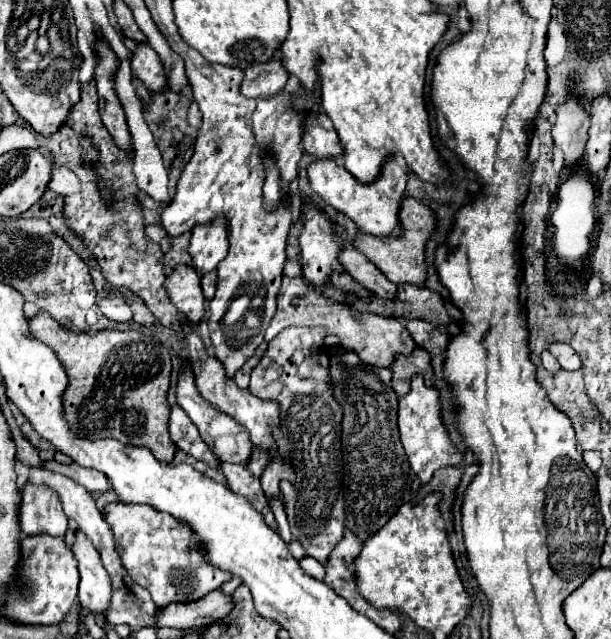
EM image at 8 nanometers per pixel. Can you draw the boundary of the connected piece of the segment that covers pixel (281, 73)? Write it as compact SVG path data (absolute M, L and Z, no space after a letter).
M268 60L264 64L256 64L244 72L244 80L240 92L244 98L274 98L282 92L288 80L288 72L280 60Z

